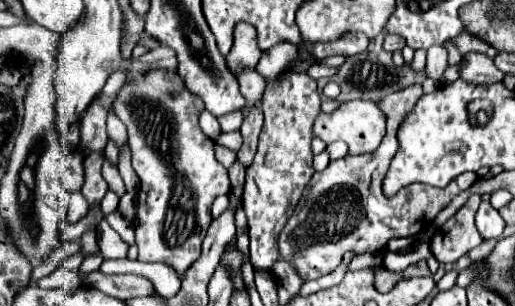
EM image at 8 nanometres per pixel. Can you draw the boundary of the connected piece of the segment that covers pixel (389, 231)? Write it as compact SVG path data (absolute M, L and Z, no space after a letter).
M408 86L384 96L378 102L378 108L386 114L386 136L382 138L378 150L372 154L348 154L340 160L332 160L326 170L316 172L310 184L304 188L294 214L288 218L278 236L280 260L290 262L300 278L310 280L330 274L340 264L342 254L348 250L354 250L356 254L376 252L386 246L390 238L420 234L430 224L430 218L434 220L436 214L444 210L454 196L458 196L462 190L468 190L476 182L476 172L464 172L456 176L446 188L410 184L392 198L382 194L384 174L392 156L396 154L396 130L404 120L404 114L412 110L420 96L422 86Z

